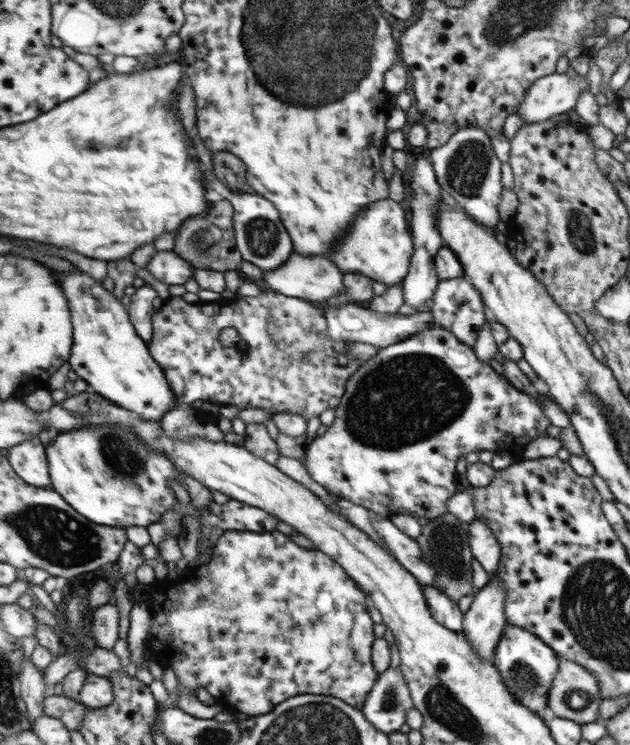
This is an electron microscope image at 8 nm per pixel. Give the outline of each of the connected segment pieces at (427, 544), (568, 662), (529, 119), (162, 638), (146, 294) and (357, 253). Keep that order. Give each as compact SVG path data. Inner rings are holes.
M447 512L443 516L430 519L430 522L423 526L420 536L415 539L420 545L421 559L426 560L438 570L434 586L455 601L462 596L474 595L480 591L472 584L471 555L467 550L468 544L466 544L468 537L461 523L452 513Z
M559 657L560 670L551 688L549 709L554 716L577 722L579 725L598 721L598 707L602 703L599 680L590 671L571 659Z
M557 73L540 78L532 83L515 113L522 116L523 124L526 125L544 122L556 114L574 109L578 95L589 89L586 77L580 74L570 77L566 73Z
M228 530L216 544L213 562L184 573L176 581L169 577L154 581L154 584L149 585L147 597L143 602L152 606L154 611L154 624L150 630L148 648L158 652L166 667L175 670L179 682L190 687L194 693L200 686L204 687L227 711L239 711L251 717L266 715L274 712L278 704L306 692L341 698L351 703L353 707L361 708L367 704L368 694L372 692L372 688L375 688L376 681L380 678L374 662L370 662L370 648L374 648L372 646L374 624L370 620L370 614L366 612L366 598L362 594L362 589L356 588L354 580L343 568L343 564L338 563L332 555L316 548L302 547L296 544L290 535L280 530L272 532Z
M146 284L132 296L131 305L128 307L132 322L135 323L136 329L148 344L155 336L155 321L153 319L158 312L154 308L156 298L161 298L160 294L151 285Z
M390 198L378 200L368 205L362 216L356 218L352 224L352 234L344 238L346 242L340 242L342 246L334 254L334 260L340 264L340 268L346 274L352 272L362 273L373 281L383 283L387 288L400 285L404 276L407 276L408 268L411 268L411 257L414 256L415 242L408 228L408 220L400 204L396 204Z

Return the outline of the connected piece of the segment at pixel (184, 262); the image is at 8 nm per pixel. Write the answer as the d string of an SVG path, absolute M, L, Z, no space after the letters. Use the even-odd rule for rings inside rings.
M175 250L157 252L158 254L154 254L154 258L151 259L154 262L149 262L147 268L158 280L170 285L184 285L194 279L197 267L183 255L179 255Z

